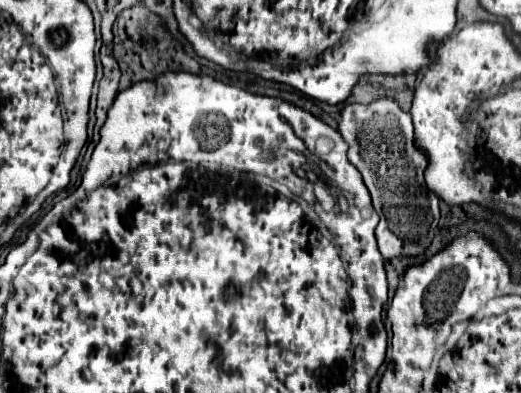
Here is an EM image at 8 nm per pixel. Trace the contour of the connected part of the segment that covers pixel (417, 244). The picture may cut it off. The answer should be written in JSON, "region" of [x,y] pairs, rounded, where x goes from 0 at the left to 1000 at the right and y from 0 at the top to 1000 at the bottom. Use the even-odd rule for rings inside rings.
{"region":[[[722,252],[710,267],[668,262],[653,288],[653,338],[668,364],[668,405],[691,435],[729,547],[722,578],[726,628],[737,659],[764,649],[798,654],[829,618],[845,557],[845,506],[818,476],[818,389],[795,374],[791,298],[756,252]]]}

